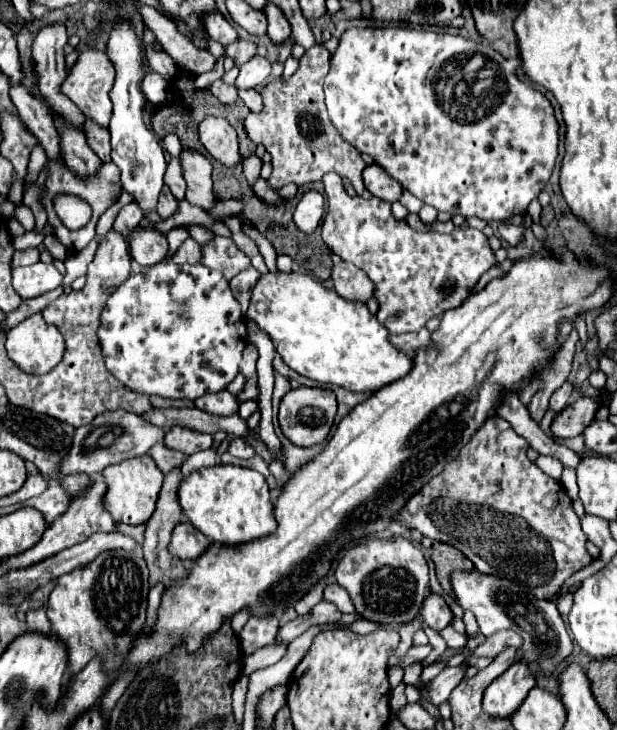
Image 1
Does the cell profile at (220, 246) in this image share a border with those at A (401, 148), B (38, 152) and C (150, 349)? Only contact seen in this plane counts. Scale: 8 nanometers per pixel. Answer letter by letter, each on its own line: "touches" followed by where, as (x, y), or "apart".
A: apart
B: apart
C: touches (215, 270)

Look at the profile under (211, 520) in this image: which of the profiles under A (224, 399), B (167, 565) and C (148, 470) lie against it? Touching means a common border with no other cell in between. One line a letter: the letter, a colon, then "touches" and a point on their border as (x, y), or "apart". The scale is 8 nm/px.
A: apart
B: touches (177, 500)
C: apart

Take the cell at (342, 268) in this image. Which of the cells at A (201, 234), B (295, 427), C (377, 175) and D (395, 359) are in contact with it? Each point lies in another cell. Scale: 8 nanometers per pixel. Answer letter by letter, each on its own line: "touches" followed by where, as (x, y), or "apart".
A: apart
B: apart
C: apart
D: touches (346, 298)

